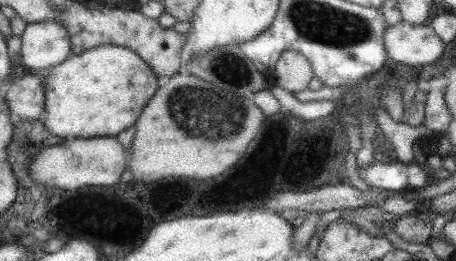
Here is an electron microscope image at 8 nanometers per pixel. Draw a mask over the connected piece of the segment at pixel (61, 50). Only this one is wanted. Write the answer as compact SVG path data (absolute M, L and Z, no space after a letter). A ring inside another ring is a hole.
M54 20L27 23L18 41L25 72L51 69L71 53L68 31Z

